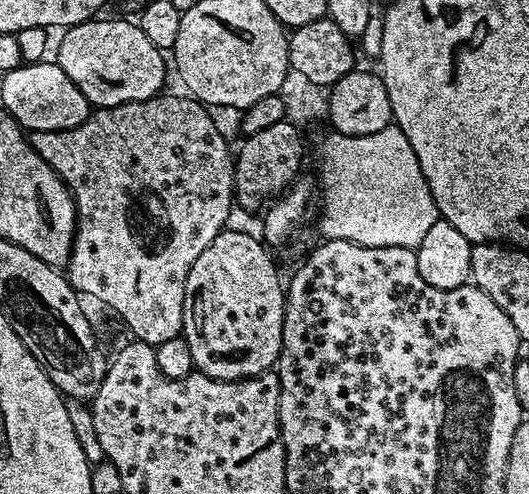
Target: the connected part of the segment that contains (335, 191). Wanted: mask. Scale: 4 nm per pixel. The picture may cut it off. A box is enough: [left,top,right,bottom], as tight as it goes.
[319,125,439,250]

